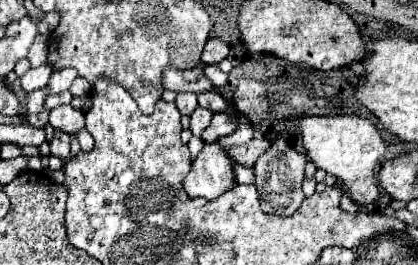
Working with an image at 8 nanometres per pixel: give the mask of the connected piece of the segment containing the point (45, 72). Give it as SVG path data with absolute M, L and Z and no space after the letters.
M47 64L39 66L39 68L31 68L27 74L21 76L21 86L25 92L33 92L33 90L39 90L47 84L49 76L51 76L51 68Z

